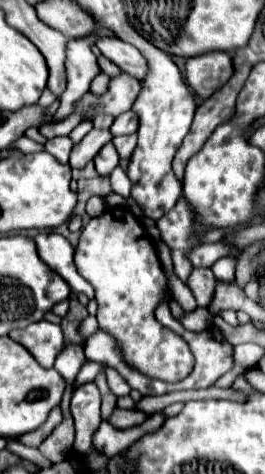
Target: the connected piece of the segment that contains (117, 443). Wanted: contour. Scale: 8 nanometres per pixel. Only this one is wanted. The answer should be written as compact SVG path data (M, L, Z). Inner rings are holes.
M157 412L151 418L147 418L143 424L127 428L127 430L117 430L115 426L105 426L101 422L101 426L97 428L97 432L93 434L93 448L99 450L99 452L103 452L103 454L107 454L107 456L115 456L117 452L129 448L141 436L159 430L163 426L165 418L167 416L163 412ZM111 452L115 452L115 454L111 454Z

